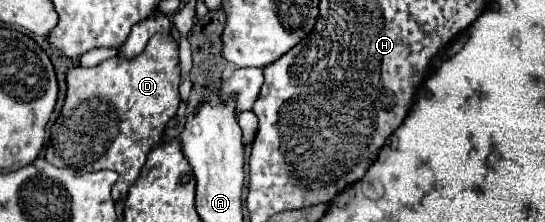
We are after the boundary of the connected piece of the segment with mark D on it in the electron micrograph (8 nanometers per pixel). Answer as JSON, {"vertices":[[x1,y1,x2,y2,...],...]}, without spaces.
{"vertices":[[155,34,145,50,133,58,123,60,121,56,109,58,95,68,73,66,67,72,67,98,61,110,61,116,51,126,51,138,47,146,47,162,57,168,73,168,77,172,97,172,97,170,115,170,119,180,113,186,113,200,121,202,127,198,129,188,139,178,139,172,147,160,147,154,155,144,161,142,167,122,175,116,179,106,179,58,177,42,171,36]]}

